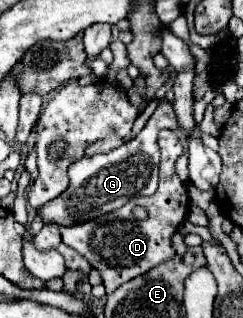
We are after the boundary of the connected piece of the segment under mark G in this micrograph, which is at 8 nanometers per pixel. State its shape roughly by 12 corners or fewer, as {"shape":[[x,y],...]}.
{"shape":[[159,100],[137,138],[69,168],[69,188],[37,210],[79,224],[157,190],[157,134],[179,130]]}

